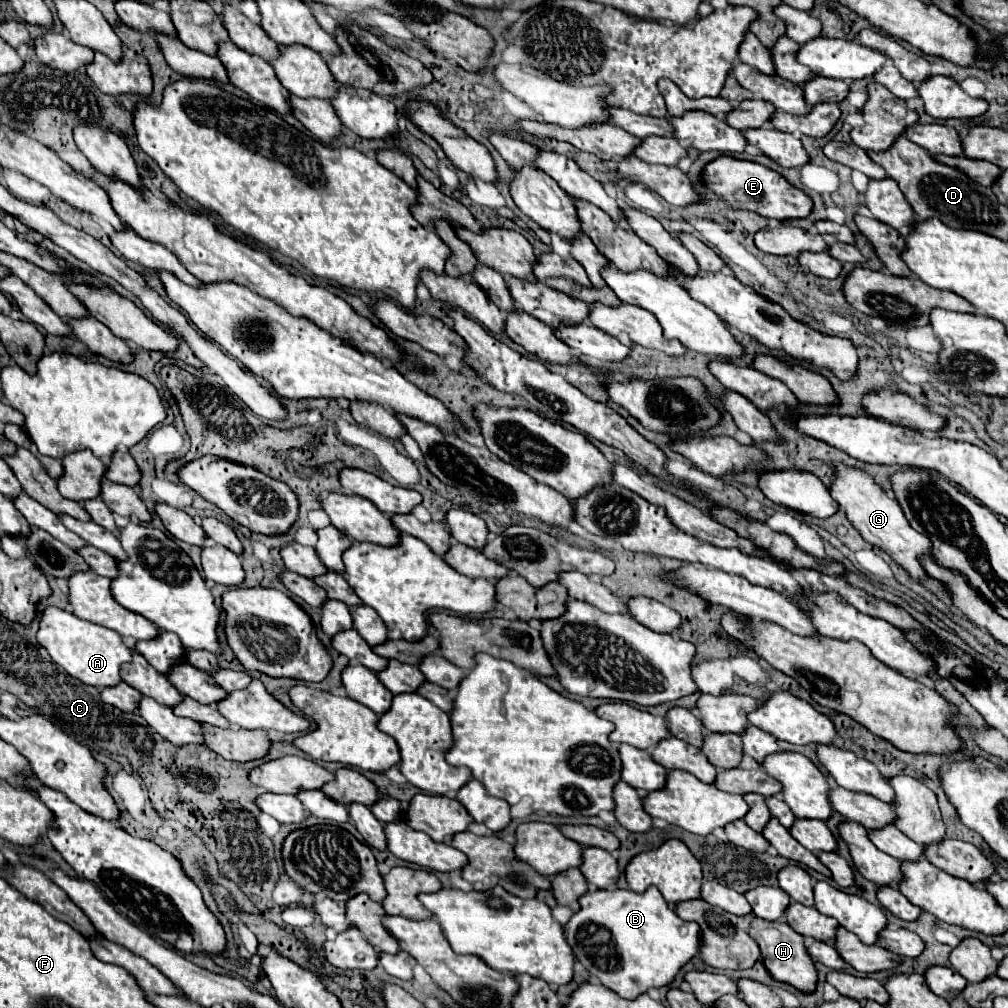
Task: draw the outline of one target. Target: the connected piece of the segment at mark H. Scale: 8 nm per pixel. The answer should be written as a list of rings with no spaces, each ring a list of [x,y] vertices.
[[[749,916],[751,918],[751,930],[749,936],[759,944],[761,948],[761,958],[765,968],[769,970],[769,974],[783,984],[789,984],[793,988],[797,988],[799,992],[811,994],[815,992],[817,986],[817,968],[805,948],[805,940],[803,936],[799,936],[789,924],[785,922],[769,922],[769,920],[759,920],[757,916]]]

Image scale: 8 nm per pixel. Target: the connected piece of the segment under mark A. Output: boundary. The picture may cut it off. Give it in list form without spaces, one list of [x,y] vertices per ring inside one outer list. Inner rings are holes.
[[[49,606],[43,612],[43,618],[39,624],[41,624],[37,632],[39,644],[47,648],[53,662],[59,664],[69,676],[95,688],[111,688],[121,682],[119,666],[125,662],[131,662],[131,656],[133,656],[133,650],[123,642],[123,636],[119,636],[109,628],[95,626],[93,622],[85,622],[75,614],[65,612],[61,608],[53,608],[53,606]]]

